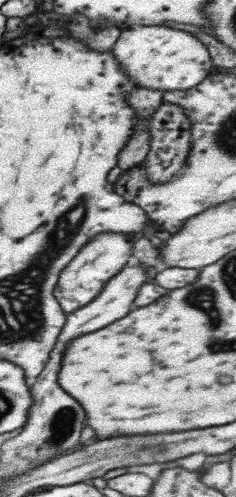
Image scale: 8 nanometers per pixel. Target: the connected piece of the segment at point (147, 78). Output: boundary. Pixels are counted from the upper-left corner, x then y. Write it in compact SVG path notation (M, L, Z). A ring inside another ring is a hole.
M127 26L111 50L115 62L129 76L135 88L161 90L161 92L185 92L201 84L209 76L209 66L213 64L207 48L193 38L189 32L171 30L165 26Z

